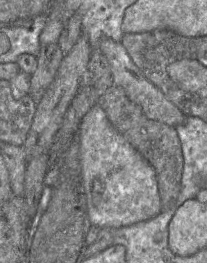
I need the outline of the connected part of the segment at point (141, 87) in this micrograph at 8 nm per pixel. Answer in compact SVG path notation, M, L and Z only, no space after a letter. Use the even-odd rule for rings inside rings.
M104 37L99 44L99 48L110 64L113 84L121 87L125 91L127 97L141 107L147 118L173 127L177 127L185 122L187 116L170 102L158 87L143 75L134 64L121 42L115 42L111 38Z

